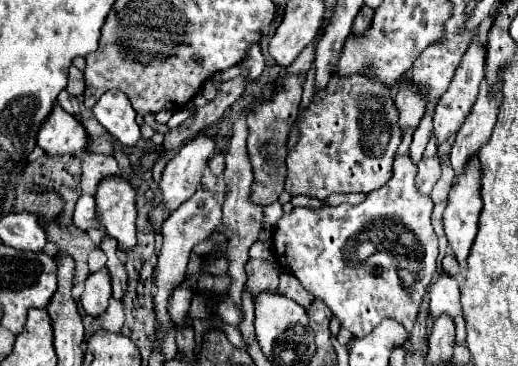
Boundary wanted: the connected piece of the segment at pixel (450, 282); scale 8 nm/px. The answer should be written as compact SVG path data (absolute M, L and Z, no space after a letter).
M439 271L437 279L433 281L433 285L429 289L429 297L431 297L433 317L439 317L441 313L447 313L449 317L463 315L461 301L459 301L461 291L459 291L459 283L453 275Z

